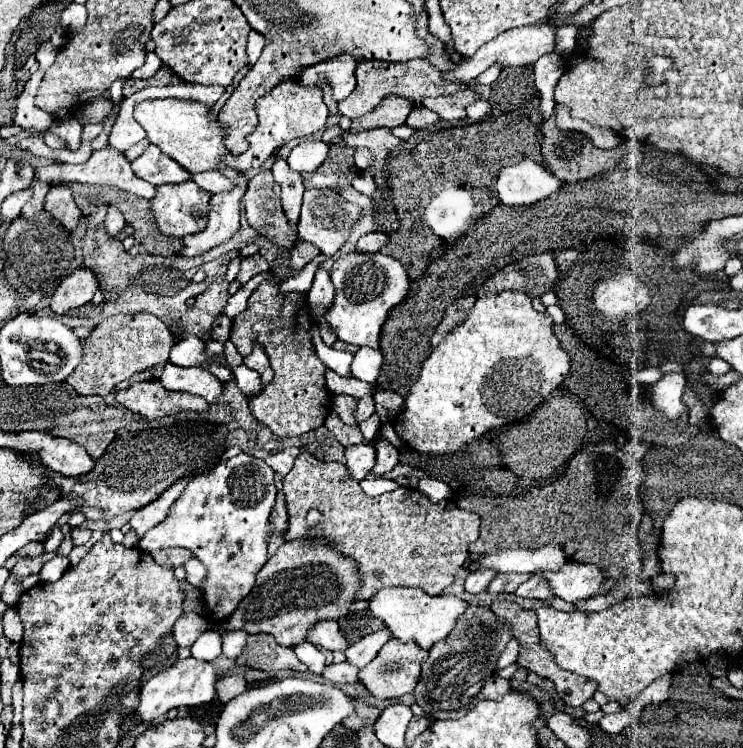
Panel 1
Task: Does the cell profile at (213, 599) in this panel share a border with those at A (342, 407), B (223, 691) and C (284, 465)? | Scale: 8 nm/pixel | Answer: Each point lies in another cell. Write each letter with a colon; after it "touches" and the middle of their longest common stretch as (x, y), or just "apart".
A: apart
B: apart
C: touches (269, 466)

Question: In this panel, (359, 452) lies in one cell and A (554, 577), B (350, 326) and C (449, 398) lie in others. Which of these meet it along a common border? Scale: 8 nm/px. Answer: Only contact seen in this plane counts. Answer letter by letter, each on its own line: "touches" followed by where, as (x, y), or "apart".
A: apart
B: apart
C: apart

